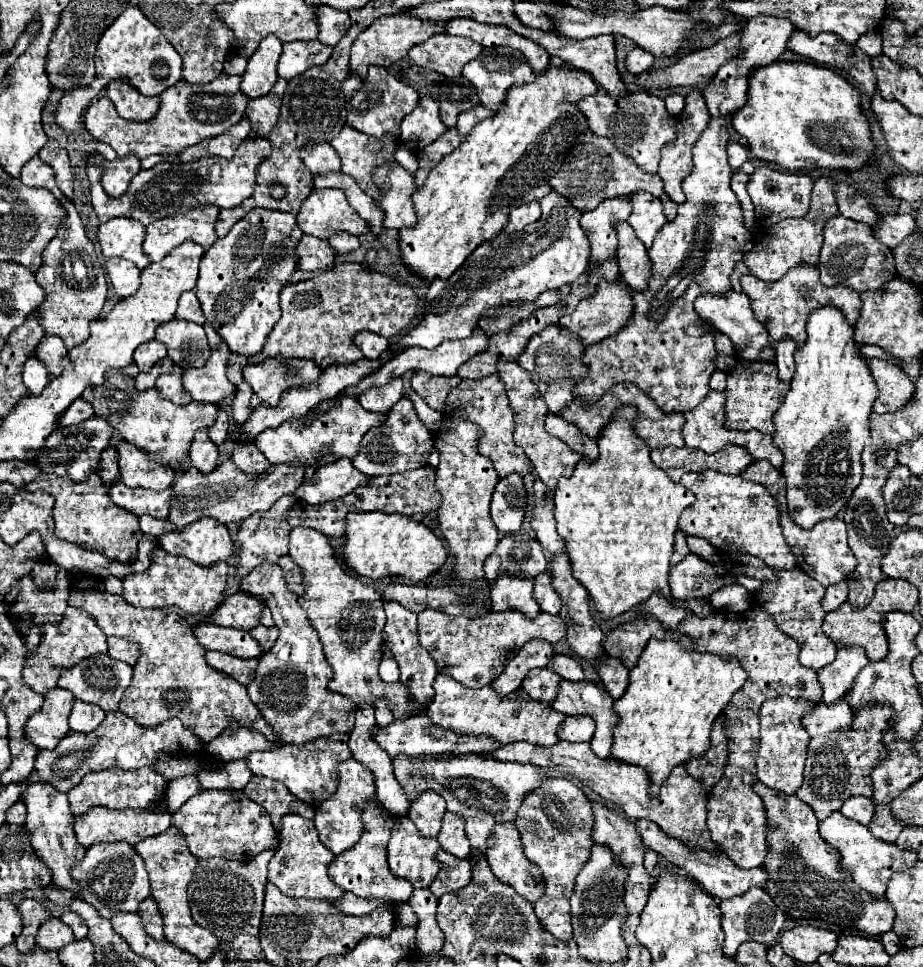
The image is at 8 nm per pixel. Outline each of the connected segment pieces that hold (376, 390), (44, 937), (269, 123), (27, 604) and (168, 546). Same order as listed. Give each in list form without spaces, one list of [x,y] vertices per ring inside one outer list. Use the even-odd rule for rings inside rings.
[[[394,377],[388,385],[384,387],[370,387],[370,389],[364,389],[360,395],[358,395],[358,401],[364,409],[368,411],[376,411],[376,413],[388,413],[392,409],[394,403],[398,403],[398,399],[402,397],[404,389],[402,389],[402,379],[400,377]]]
[[[48,919],[42,923],[42,927],[36,933],[36,943],[42,949],[54,949],[60,951],[64,945],[72,943],[74,935],[70,933],[70,929],[66,927],[66,923],[62,923],[60,919]]]
[[[278,79],[268,95],[264,95],[260,99],[250,99],[250,103],[248,103],[246,117],[250,119],[252,129],[258,129],[258,133],[262,133],[262,137],[266,137],[278,121],[278,113],[280,113],[282,95],[286,91],[286,85],[288,85],[286,79]]]
[[[60,569],[54,591],[40,591],[34,585],[32,577],[26,575],[20,581],[16,581],[14,589],[4,597],[4,605],[8,611],[26,611],[26,609],[34,611],[36,625],[58,623],[66,615],[68,593],[70,583],[66,577],[66,569]]]
[[[202,517],[186,525],[178,533],[164,533],[158,537],[158,545],[172,555],[182,555],[192,559],[202,567],[210,567],[216,561],[228,561],[234,553],[234,545],[226,525],[216,519]]]

